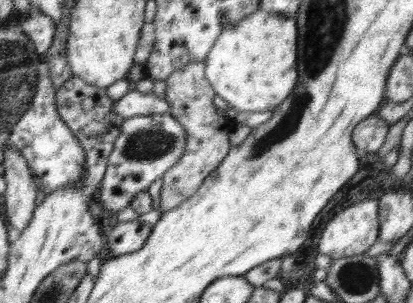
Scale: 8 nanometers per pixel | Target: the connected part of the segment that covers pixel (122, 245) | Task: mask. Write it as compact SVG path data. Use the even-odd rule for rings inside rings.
M138 221L120 222L110 231L108 235L108 244L106 244L106 251L112 253L112 257L118 257L119 255L130 254L133 251L140 249L148 239L152 226L147 223Z

